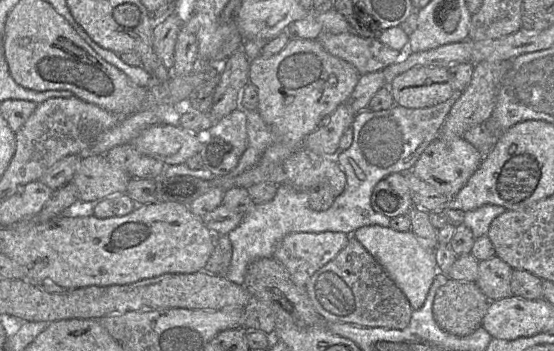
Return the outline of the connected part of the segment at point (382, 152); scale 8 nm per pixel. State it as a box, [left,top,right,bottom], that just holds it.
[225,98,454,285]

